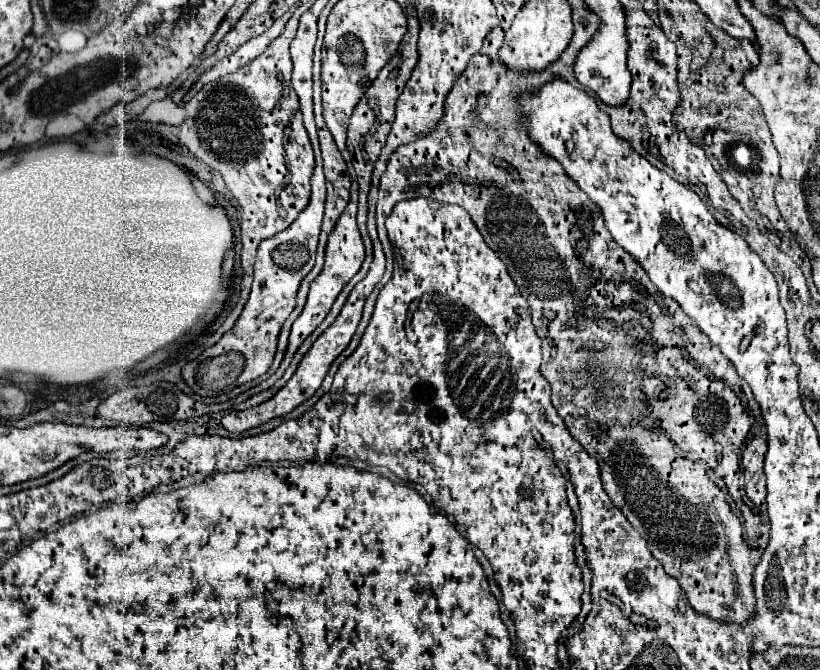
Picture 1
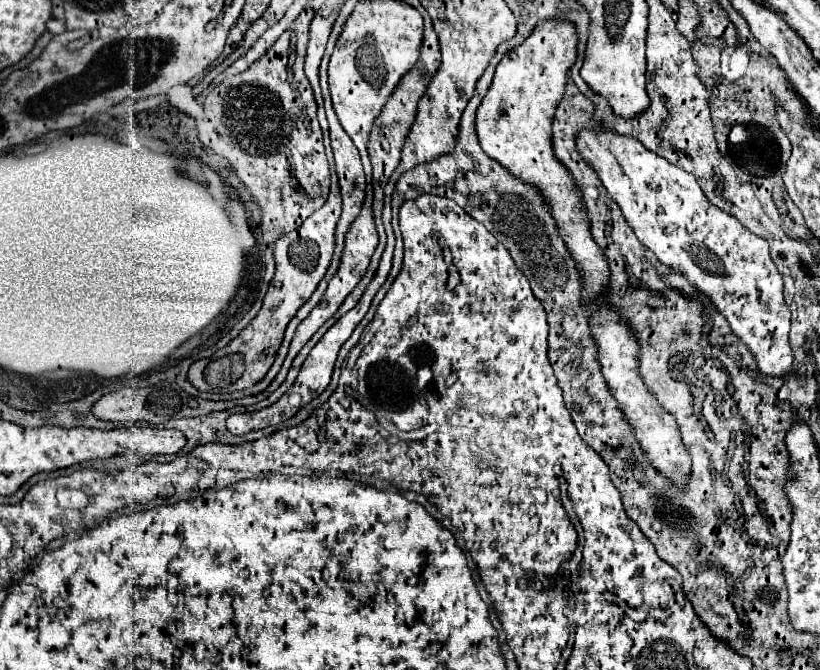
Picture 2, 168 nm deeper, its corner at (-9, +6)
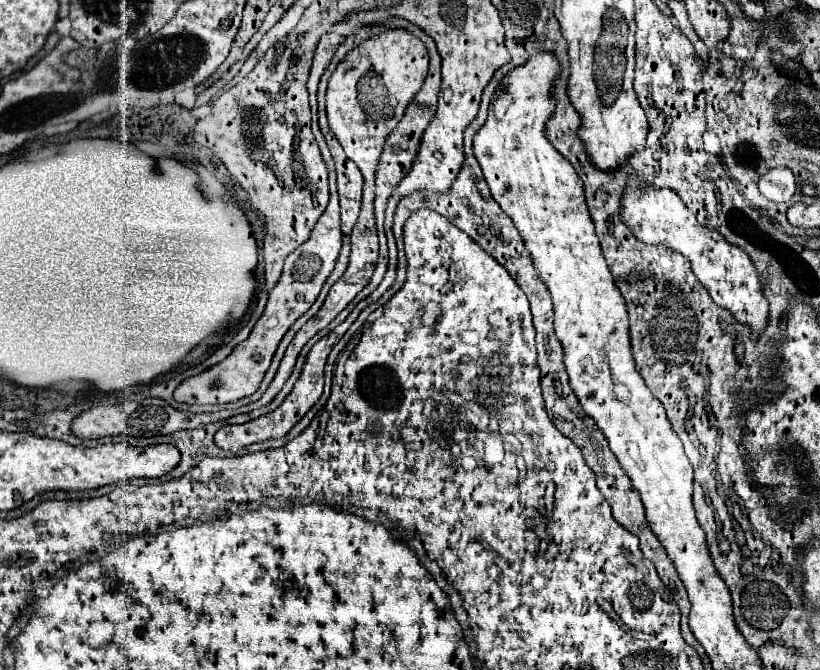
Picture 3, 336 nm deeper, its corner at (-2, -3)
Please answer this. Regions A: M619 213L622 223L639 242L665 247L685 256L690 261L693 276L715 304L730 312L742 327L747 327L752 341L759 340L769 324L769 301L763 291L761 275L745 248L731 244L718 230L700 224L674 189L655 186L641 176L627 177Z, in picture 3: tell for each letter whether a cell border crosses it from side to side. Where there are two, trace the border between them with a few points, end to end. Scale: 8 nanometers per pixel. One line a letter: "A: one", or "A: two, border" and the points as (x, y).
A: one

